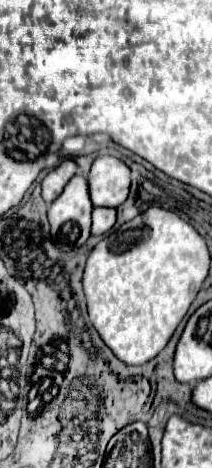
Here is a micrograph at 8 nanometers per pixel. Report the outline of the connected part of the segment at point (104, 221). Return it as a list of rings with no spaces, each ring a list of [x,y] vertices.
[[[96,207],[92,211],[92,235],[104,235],[116,221],[116,209]]]

